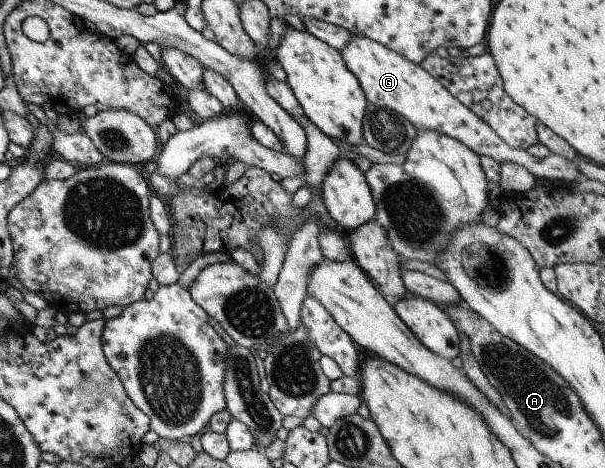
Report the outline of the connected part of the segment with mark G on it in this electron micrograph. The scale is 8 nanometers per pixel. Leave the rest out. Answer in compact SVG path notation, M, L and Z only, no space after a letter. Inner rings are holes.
M354 35L346 48L339 51L344 58L344 64L359 81L360 87L368 100L380 108L403 115L416 130L424 132L440 132L450 138L456 138L466 148L470 148L478 156L494 158L500 166L504 162L514 162L524 166L536 180L560 180L569 184L574 180L582 180L578 166L570 159L551 154L547 158L538 159L531 156L527 150L508 146L486 122L475 116L466 105L457 100L436 78L433 78L420 65L406 60L396 52L382 46L366 36Z

